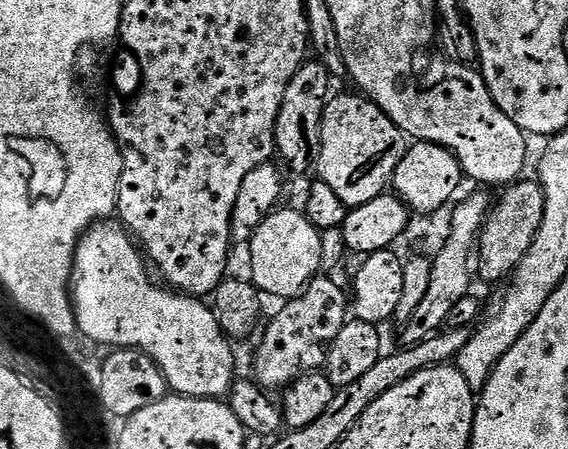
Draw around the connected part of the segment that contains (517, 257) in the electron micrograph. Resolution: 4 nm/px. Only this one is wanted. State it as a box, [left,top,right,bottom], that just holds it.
[478,180,546,282]

